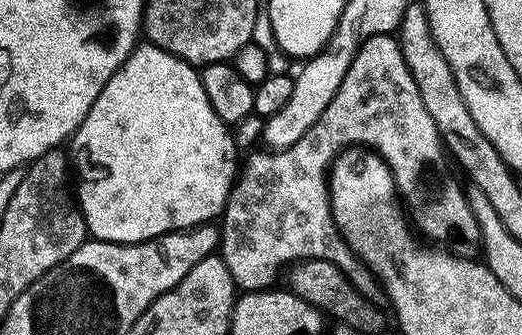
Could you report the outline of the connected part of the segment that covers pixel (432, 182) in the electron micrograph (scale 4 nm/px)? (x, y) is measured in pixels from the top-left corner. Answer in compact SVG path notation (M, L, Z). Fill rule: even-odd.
M384 34L362 44L361 51L355 56L355 64L351 64L351 72L347 72L347 80L343 80L343 88L339 88L339 96L331 100L331 108L323 112L319 122L294 147L248 155L249 163L246 166L244 163L233 187L233 195L225 206L225 226L220 229L219 251L242 291L252 292L276 287L277 277L281 273L282 277L298 262L323 260L335 264L335 268L343 271L351 284L355 284L355 288L359 288L359 292L363 292L363 296L371 300L371 304L382 308L390 305L385 287L349 247L341 229L337 227L337 221L333 219L333 205L329 199L329 175L339 155L350 148L364 148L381 155L382 160L389 165L393 179L397 181L400 197L408 207L410 205L414 209L413 214L411 210L411 218L418 231L423 230L431 239L437 241L434 243L446 246L459 258L476 261L482 255L482 230L471 212L468 191L457 181L458 175L451 165L451 158L444 140L441 139L439 128L435 128L435 120L431 120L431 112L427 112L427 104L423 104L419 84L415 84L415 76L411 68L407 68L407 60L403 60L400 41Z

